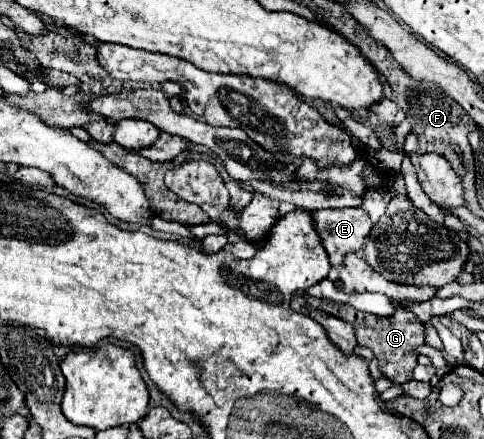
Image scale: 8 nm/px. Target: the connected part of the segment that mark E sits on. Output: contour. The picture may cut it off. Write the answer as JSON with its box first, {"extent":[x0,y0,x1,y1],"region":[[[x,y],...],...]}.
{"extent":[310,207,372,267],"region":[[[360,207],[320,209],[312,211],[310,215],[332,267],[344,265],[346,253],[356,253],[364,249],[364,241],[372,231],[372,221],[368,219],[368,213]]]}

